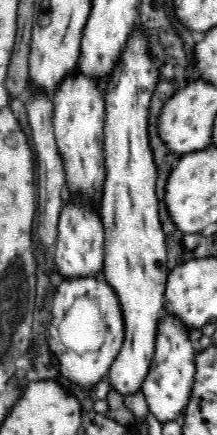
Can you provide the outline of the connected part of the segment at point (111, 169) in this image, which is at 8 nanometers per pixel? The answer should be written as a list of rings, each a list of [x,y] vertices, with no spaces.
[[[135,21],[128,38],[123,44],[121,57],[106,75],[102,87],[105,100],[103,126],[103,157],[105,158],[105,175],[103,197],[99,205],[100,216],[106,239],[104,240],[103,275],[113,286],[125,320],[125,341],[112,363],[108,375],[111,386],[116,387],[123,396],[140,389],[147,375],[155,351],[155,334],[159,318],[164,314],[165,289],[168,275],[165,273],[167,256],[165,250],[165,231],[159,216],[159,199],[157,196],[157,164],[151,149],[149,138],[149,113],[151,99],[159,81],[159,67],[150,55],[149,37],[151,30],[143,22]]]

